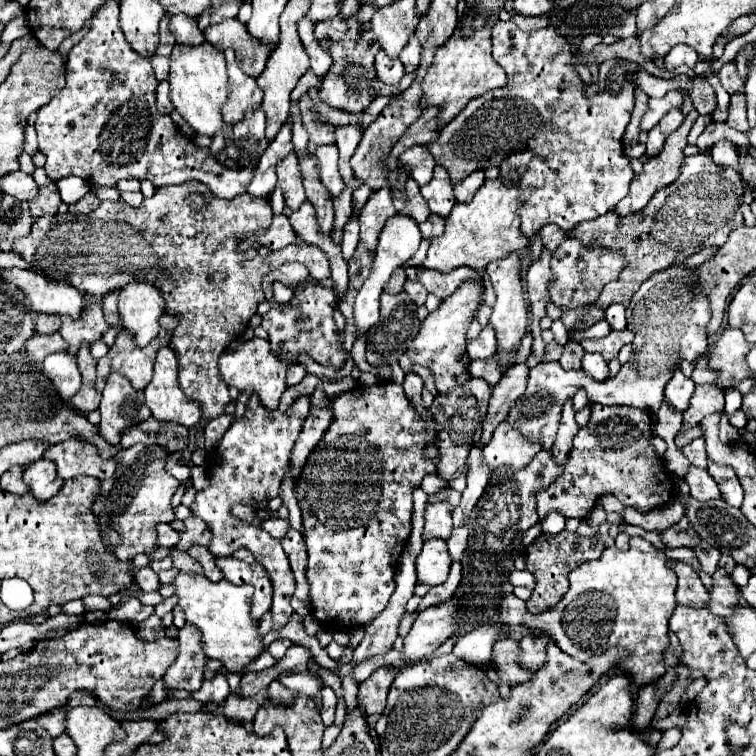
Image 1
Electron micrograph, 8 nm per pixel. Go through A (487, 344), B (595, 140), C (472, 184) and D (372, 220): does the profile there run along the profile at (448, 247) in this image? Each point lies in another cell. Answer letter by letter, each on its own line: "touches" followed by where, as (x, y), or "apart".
A: apart
B: touches (517, 212)
C: touches (473, 196)
D: apart

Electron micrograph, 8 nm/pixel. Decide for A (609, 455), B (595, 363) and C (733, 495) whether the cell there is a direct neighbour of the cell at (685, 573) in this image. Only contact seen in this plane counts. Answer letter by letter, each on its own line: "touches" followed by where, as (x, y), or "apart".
A: apart
B: apart
C: apart

